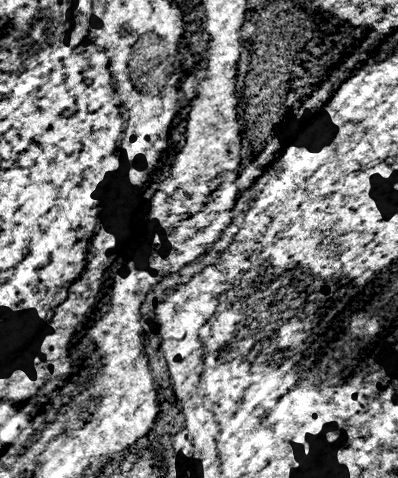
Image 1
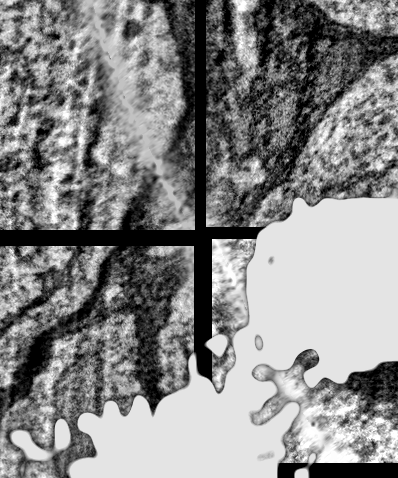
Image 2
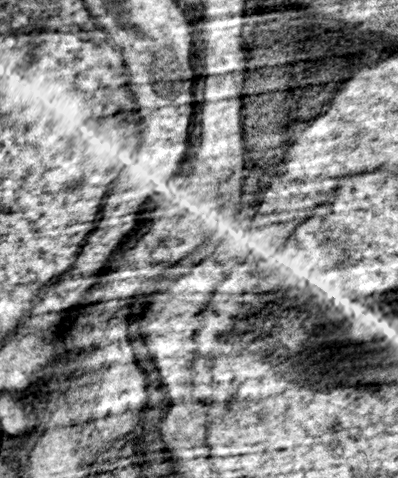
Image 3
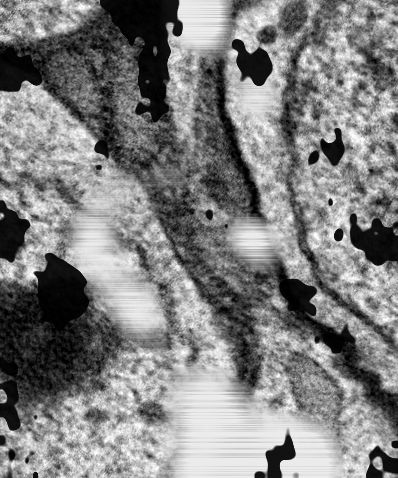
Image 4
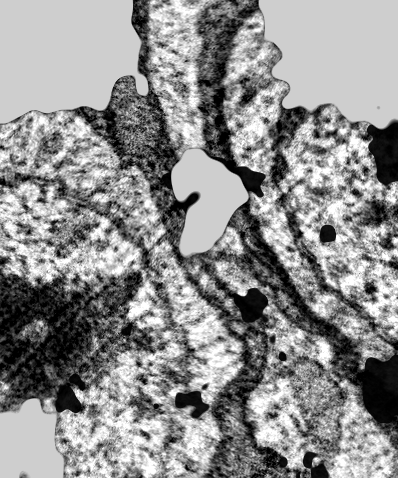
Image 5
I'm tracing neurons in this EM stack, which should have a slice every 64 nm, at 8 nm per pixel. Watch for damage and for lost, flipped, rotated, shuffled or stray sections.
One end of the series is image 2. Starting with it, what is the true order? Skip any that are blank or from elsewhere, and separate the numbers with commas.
2, 4, 5, 3, 1

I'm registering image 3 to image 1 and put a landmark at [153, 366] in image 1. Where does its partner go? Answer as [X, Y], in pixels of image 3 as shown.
[138, 350]

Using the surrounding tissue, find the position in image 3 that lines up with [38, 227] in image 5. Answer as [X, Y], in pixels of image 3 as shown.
[363, 229]

